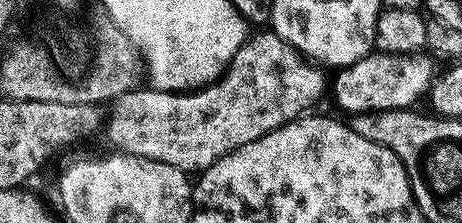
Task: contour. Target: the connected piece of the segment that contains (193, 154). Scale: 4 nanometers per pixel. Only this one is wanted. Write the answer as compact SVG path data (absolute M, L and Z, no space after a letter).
M257 32L260 32L257 36L256 33L249 35L238 54L234 54L234 58L228 63L228 68L213 84L190 92L163 92L151 86L143 86L137 92L122 93L110 104L102 136L116 147L117 153L140 156L154 162L166 162L166 166L174 166L185 174L196 174L218 162L218 158L238 150L238 146L246 146L246 142L254 142L276 128L281 128L283 124L289 124L296 117L305 115L311 109L308 107L323 92L325 95L325 69L310 62L308 57L287 44L276 32Z

